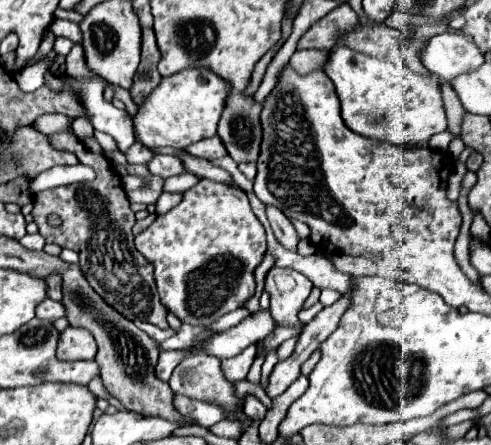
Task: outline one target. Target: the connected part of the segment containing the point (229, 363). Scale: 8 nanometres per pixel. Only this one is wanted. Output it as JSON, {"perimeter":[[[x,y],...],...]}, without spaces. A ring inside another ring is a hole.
{"perimeter":[[[256,344],[248,346],[242,354],[234,356],[230,360],[222,360],[222,368],[224,368],[224,374],[228,376],[228,380],[232,380],[232,382],[244,380],[254,358],[256,358]]]}

